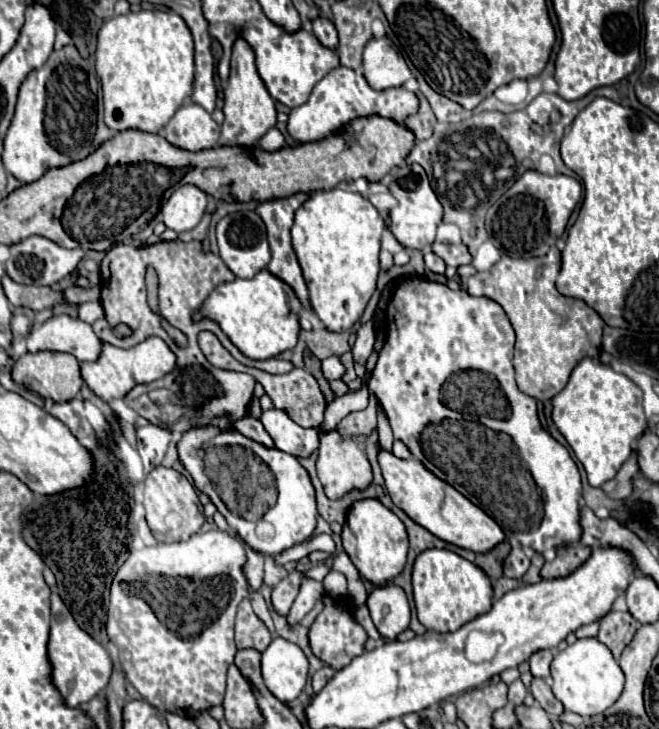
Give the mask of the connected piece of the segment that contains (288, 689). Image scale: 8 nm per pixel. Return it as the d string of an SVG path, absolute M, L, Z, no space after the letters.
M276 637L262 653L262 677L266 687L284 703L296 699L308 679L308 659L304 651Z

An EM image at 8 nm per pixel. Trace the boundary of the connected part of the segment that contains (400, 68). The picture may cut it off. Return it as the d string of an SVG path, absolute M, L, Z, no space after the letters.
M372 37L364 49L364 77L372 89L400 87L410 79L404 57L394 49L388 37Z

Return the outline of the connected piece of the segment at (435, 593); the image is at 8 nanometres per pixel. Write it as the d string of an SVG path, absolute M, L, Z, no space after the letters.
M426 549L416 557L412 567L412 587L418 621L428 631L456 631L492 607L492 583L488 575L448 549Z

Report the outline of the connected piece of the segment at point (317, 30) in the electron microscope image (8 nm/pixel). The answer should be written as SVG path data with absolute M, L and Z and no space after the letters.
M316 17L316 21L312 21L312 31L314 35L318 37L318 41L324 45L324 47L330 47L334 49L338 45L338 35L336 35L336 27L330 19L324 19L324 17Z

